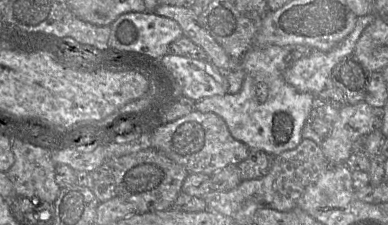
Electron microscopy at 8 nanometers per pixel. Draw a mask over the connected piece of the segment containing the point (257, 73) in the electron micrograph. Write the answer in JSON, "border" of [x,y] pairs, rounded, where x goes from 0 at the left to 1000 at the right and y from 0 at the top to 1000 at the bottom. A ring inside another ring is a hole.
{"border":[[[711,200],[647,209],[619,262],[629,356],[616,409],[523,436],[503,453],[503,484],[570,520],[598,609],[644,667],[675,667],[709,698],[760,662],[781,622],[778,573],[817,458],[817,427],[763,400],[732,356],[729,320],[802,222],[814,218]]]}

